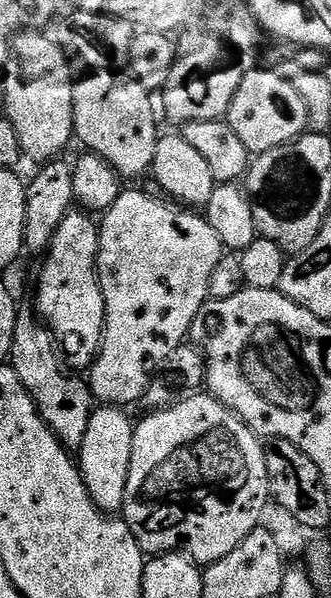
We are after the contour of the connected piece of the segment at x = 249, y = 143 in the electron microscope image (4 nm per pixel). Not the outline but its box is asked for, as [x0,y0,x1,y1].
[225,69,310,156]

